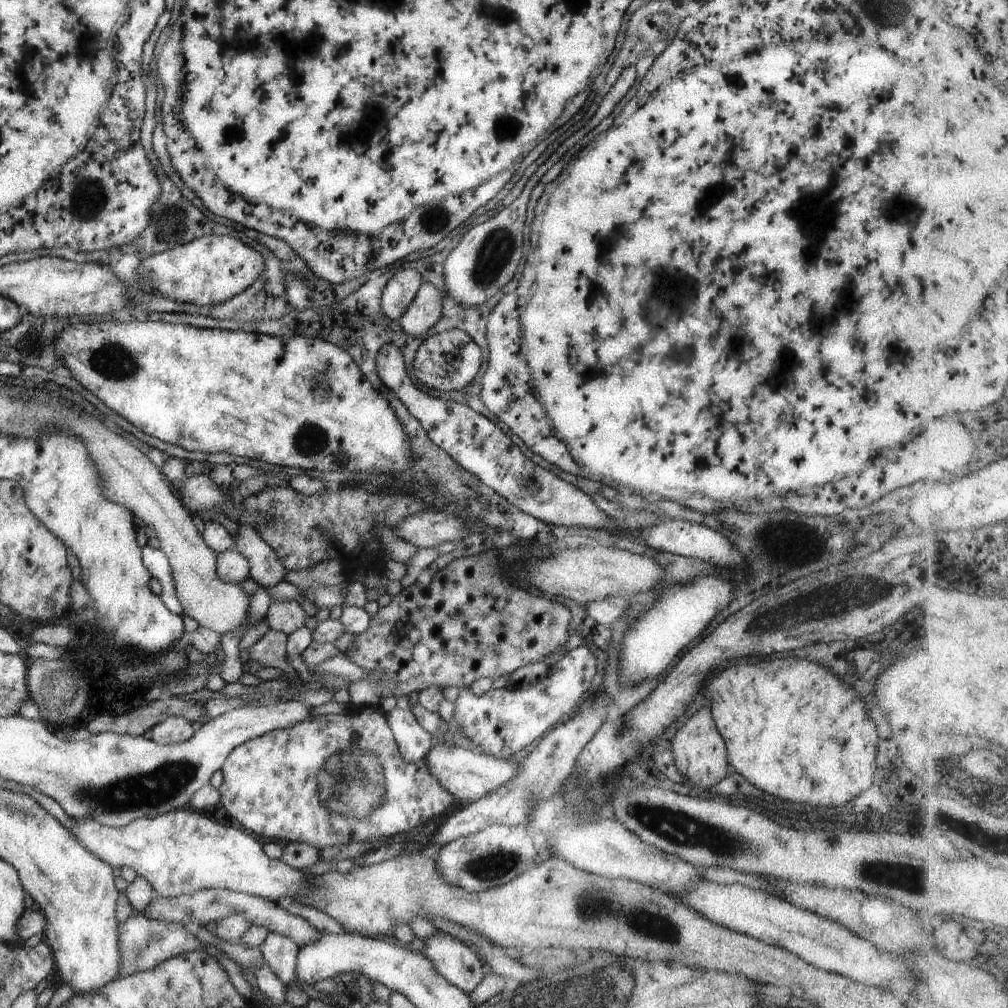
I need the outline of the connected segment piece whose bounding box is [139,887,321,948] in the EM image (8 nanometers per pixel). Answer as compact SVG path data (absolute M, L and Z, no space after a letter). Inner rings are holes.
M217 887L214 889L201 888L194 893L179 895L177 897L157 896L146 905L144 910L139 914L145 915L146 910L149 910L149 914L151 914L151 916L148 916L150 919L165 921L168 923L179 922L185 925L193 934L198 925L203 926L205 923L211 922L211 920L218 921L219 919L232 914L242 916L244 921L247 921L251 925L265 926L270 932L279 933L280 935L289 937L298 948L301 945L304 945L308 940L316 939L321 934L308 922L285 912L285 910L270 900L227 889L219 889Z

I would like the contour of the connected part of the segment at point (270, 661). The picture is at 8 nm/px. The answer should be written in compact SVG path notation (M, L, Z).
M269 628L255 644L249 647L249 659L261 663L262 666L279 668L287 679L295 681L298 674L286 661L285 642L287 635Z

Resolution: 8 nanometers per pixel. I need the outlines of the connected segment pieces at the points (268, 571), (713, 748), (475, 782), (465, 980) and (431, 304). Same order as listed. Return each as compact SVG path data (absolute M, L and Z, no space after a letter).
M243 523L236 526L233 550L248 560L251 580L257 585L268 588L281 582L286 571L273 549L253 527Z
M709 705L702 706L690 717L685 718L684 723L673 734L670 747L674 765L683 774L683 778L703 790L725 778L730 771L726 748L711 718Z
M435 743L430 746L430 749L424 754L424 766L427 767L428 774L434 776L439 784L442 784L445 792L457 800L467 800L469 803L510 781L518 769L518 763L512 758L494 759L491 755L475 754L469 749L448 747L443 743Z
M445 933L431 935L422 940L424 942L420 953L432 962L432 967L447 981L469 994L481 978L484 977L482 971L483 962L479 960L478 956L459 939L446 935Z
M421 283L413 300L398 318L398 325L409 336L427 332L439 320L442 309L442 293L431 283Z

